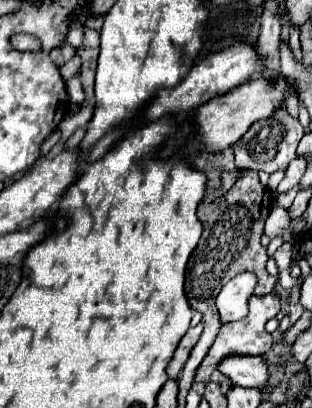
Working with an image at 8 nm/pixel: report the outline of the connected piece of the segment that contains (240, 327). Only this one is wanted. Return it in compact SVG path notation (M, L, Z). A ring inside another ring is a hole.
M265 294L265 296L251 296L249 298L249 314L243 320L237 322L227 322L221 326L219 336L215 338L213 346L209 348L205 360L201 362L199 370L195 372L195 382L209 382L213 370L217 370L219 362L223 362L223 358L229 358L231 354L245 354L245 356L259 356L259 354L267 354L273 346L273 338L271 334L265 330L267 320L275 318L277 312L281 310L281 302L277 298L277 294Z

